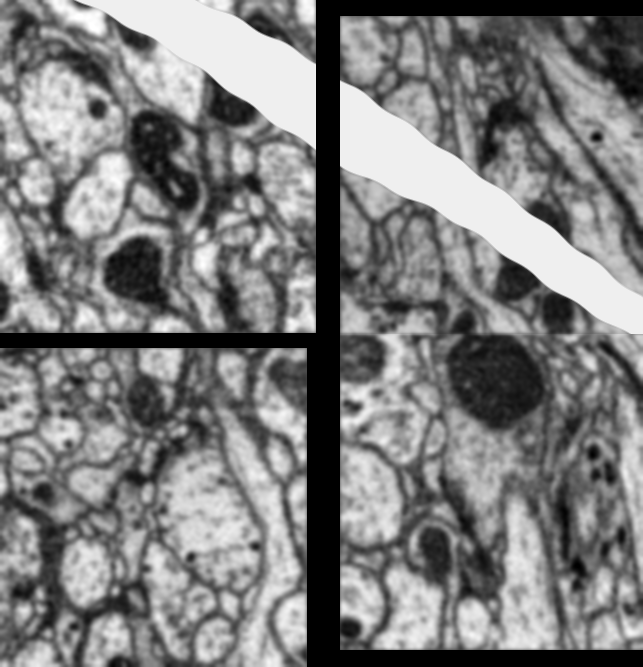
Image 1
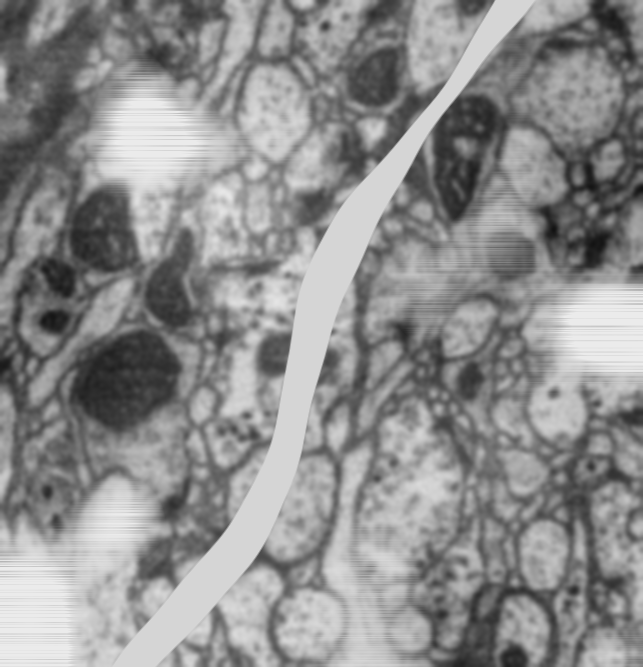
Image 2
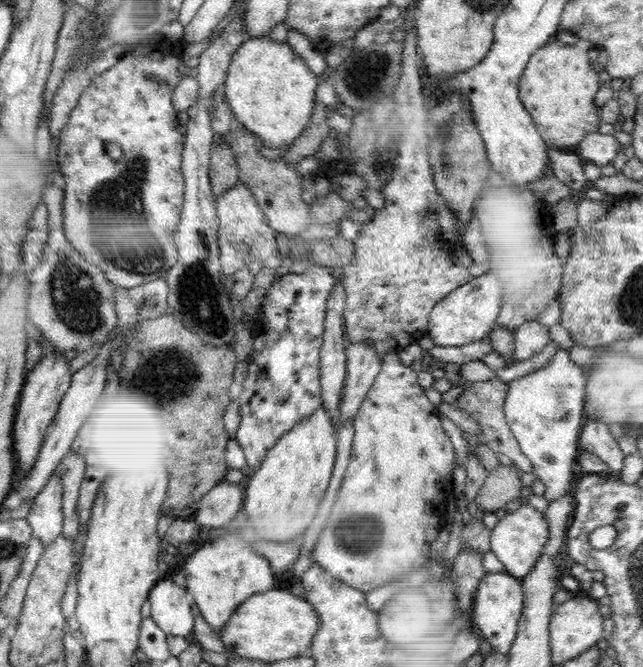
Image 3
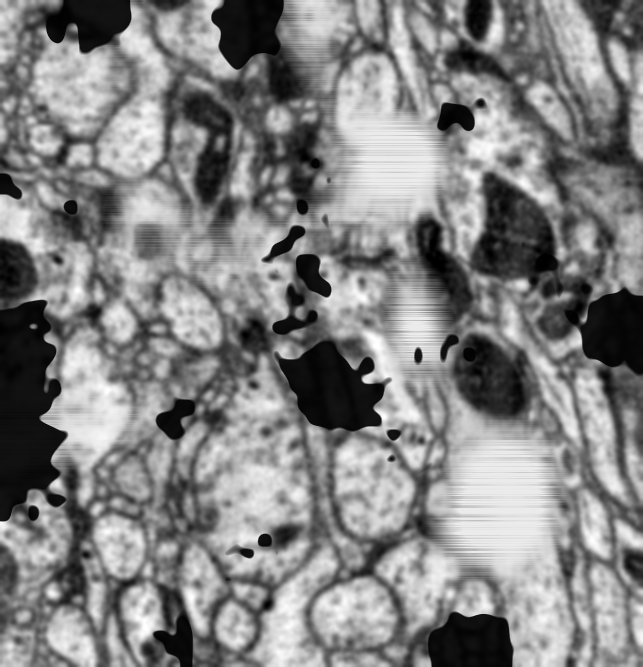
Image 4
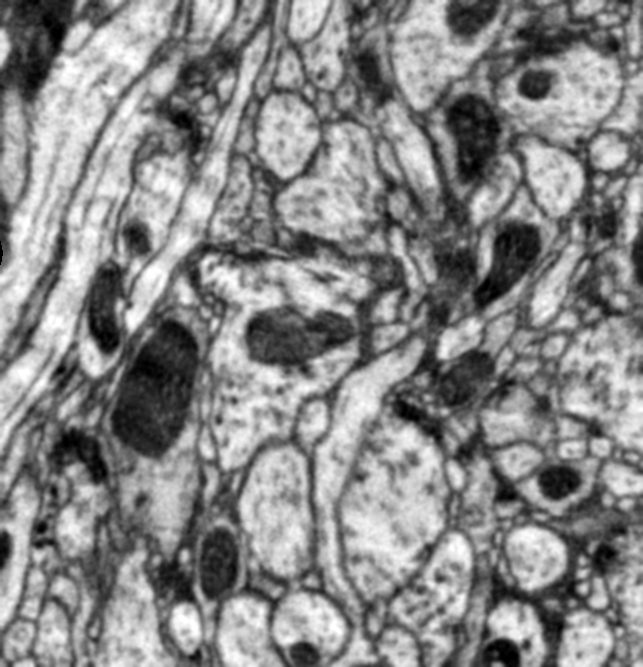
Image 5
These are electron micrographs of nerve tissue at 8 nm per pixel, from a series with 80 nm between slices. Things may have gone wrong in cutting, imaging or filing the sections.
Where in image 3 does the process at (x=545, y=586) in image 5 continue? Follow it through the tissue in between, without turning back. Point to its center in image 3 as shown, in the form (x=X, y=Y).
(x=516, y=542)

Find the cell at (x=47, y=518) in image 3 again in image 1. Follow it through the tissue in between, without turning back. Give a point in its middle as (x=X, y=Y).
(x=599, y=590)

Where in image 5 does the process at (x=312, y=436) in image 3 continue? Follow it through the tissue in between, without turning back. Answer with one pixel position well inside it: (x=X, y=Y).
(x=274, y=517)

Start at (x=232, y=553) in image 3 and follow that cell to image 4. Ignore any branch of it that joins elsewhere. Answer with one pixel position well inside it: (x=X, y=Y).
(x=420, y=568)

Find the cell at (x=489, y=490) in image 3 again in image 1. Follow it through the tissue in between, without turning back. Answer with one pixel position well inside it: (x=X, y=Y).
(x=95, y=485)

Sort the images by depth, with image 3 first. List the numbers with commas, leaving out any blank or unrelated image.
3, 4, 2, 1, 5

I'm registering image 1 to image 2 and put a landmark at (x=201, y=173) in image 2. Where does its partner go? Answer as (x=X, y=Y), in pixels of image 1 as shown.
(x=441, y=223)

